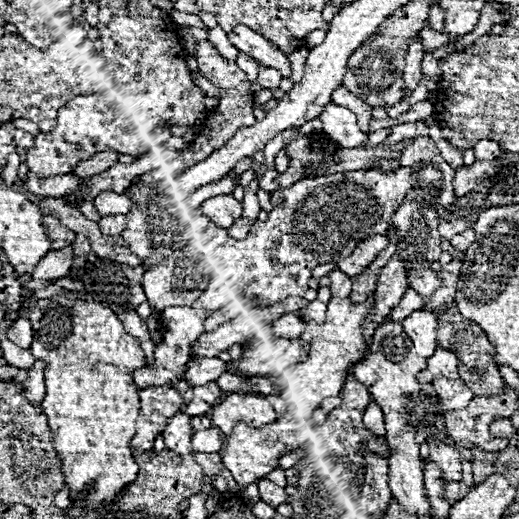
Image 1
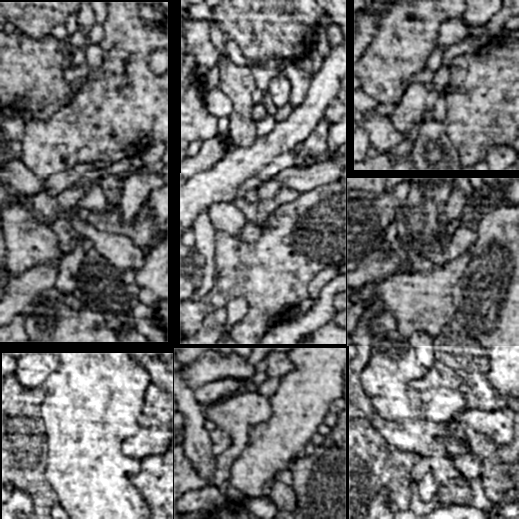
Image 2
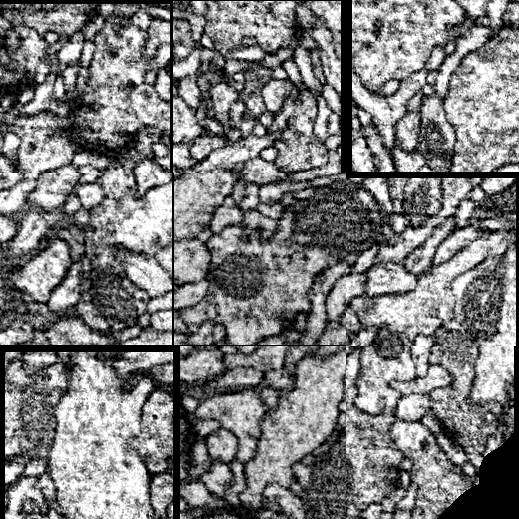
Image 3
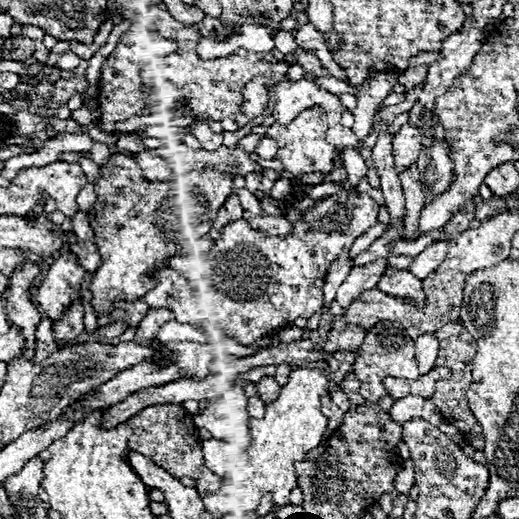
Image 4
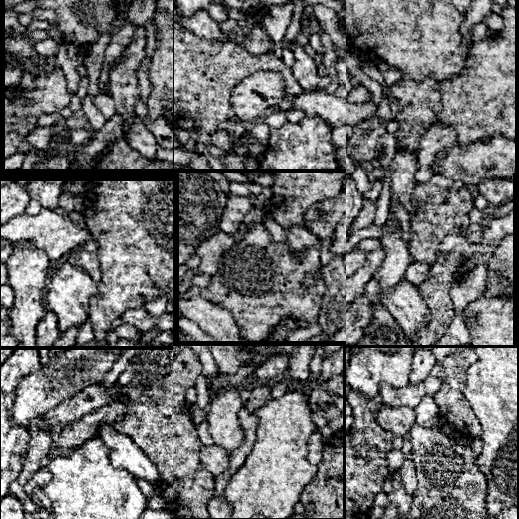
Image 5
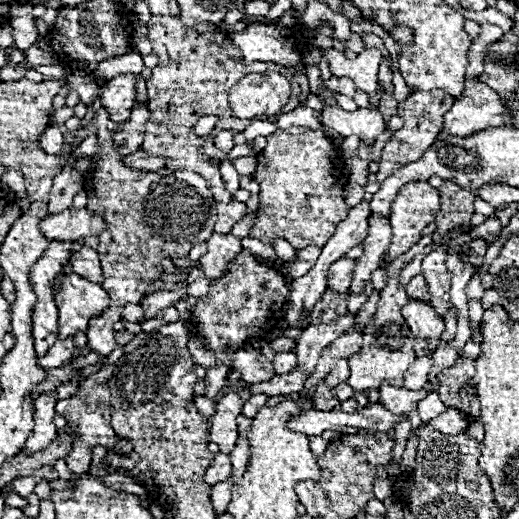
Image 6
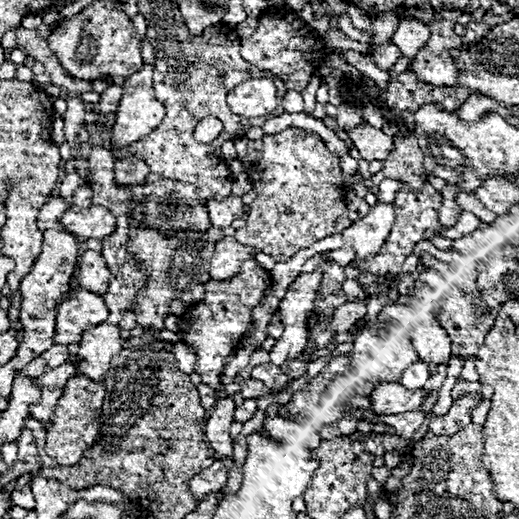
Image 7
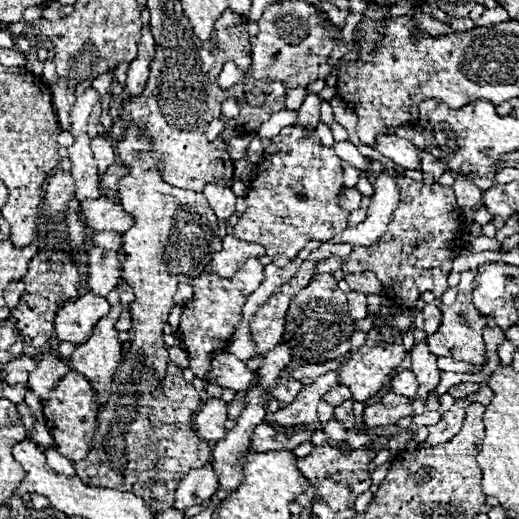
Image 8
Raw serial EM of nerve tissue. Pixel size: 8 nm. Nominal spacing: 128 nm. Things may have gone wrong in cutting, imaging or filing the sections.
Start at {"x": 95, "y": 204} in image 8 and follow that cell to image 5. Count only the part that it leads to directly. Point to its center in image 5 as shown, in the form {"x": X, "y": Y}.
{"x": 49, "y": 231}

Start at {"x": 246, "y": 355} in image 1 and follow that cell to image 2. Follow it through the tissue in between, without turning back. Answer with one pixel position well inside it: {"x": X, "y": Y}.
{"x": 213, "y": 366}

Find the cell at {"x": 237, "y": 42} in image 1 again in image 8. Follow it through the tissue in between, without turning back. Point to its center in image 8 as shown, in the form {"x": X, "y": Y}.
{"x": 294, "y": 199}

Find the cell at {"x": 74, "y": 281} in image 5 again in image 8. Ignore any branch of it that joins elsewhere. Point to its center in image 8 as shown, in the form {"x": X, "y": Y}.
{"x": 75, "y": 323}

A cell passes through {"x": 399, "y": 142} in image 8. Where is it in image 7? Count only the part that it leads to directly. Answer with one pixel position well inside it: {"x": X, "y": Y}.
{"x": 375, "y": 146}

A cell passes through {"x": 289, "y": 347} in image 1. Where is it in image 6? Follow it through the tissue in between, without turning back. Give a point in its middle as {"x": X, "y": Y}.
{"x": 251, "y": 407}

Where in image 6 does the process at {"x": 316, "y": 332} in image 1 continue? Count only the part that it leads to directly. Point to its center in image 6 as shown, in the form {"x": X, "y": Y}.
{"x": 264, "y": 505}

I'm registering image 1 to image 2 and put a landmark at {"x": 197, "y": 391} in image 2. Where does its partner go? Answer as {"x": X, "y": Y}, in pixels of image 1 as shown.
{"x": 198, "y": 391}

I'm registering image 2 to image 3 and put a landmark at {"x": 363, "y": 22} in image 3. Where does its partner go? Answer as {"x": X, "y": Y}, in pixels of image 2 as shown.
{"x": 363, "y": 17}

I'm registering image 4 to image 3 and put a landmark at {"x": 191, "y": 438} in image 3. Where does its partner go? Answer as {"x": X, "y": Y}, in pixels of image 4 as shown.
{"x": 186, "y": 442}

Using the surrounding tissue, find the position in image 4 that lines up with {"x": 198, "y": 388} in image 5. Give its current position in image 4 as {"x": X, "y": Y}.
{"x": 202, "y": 393}

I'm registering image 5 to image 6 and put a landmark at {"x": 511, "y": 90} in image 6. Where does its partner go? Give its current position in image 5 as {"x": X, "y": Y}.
{"x": 506, "y": 90}

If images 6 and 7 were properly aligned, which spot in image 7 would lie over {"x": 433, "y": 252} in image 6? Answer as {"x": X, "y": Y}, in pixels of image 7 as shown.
{"x": 431, "y": 254}

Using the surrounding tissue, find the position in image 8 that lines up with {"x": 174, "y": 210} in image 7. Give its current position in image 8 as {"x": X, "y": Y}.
{"x": 171, "y": 205}

